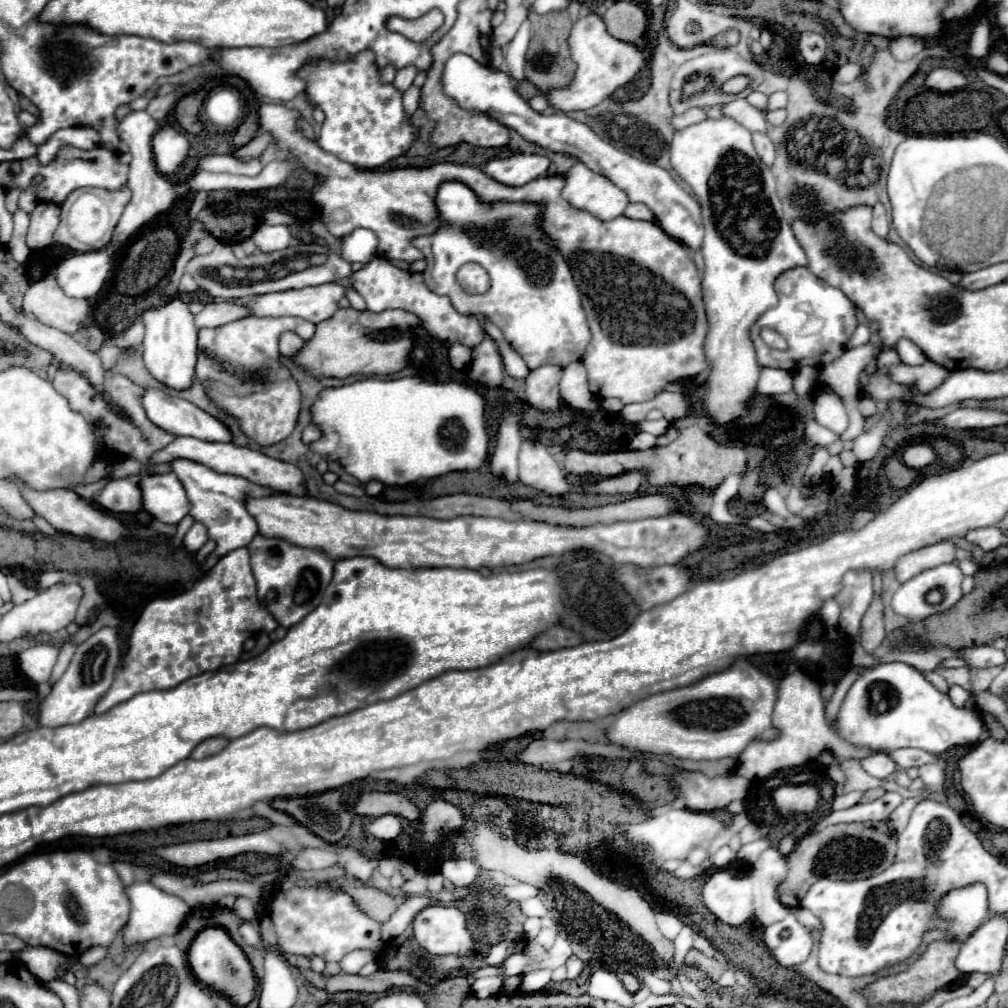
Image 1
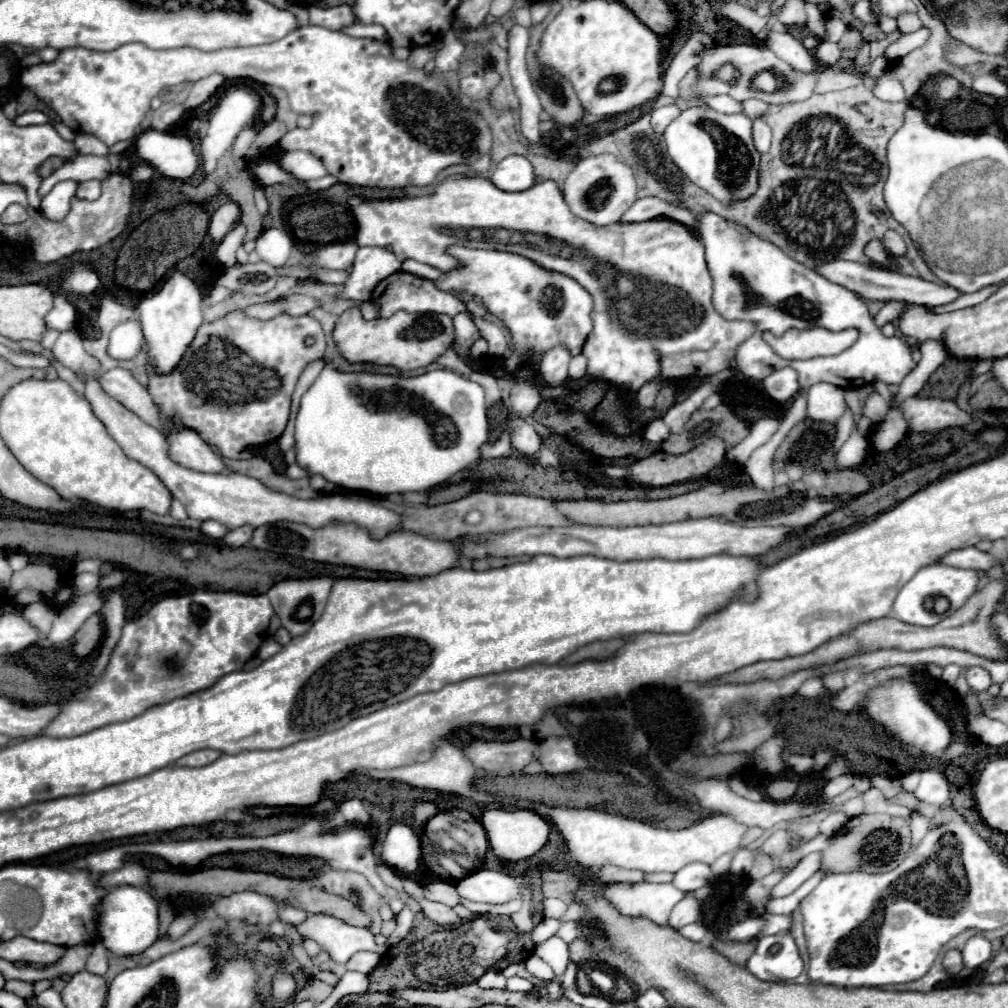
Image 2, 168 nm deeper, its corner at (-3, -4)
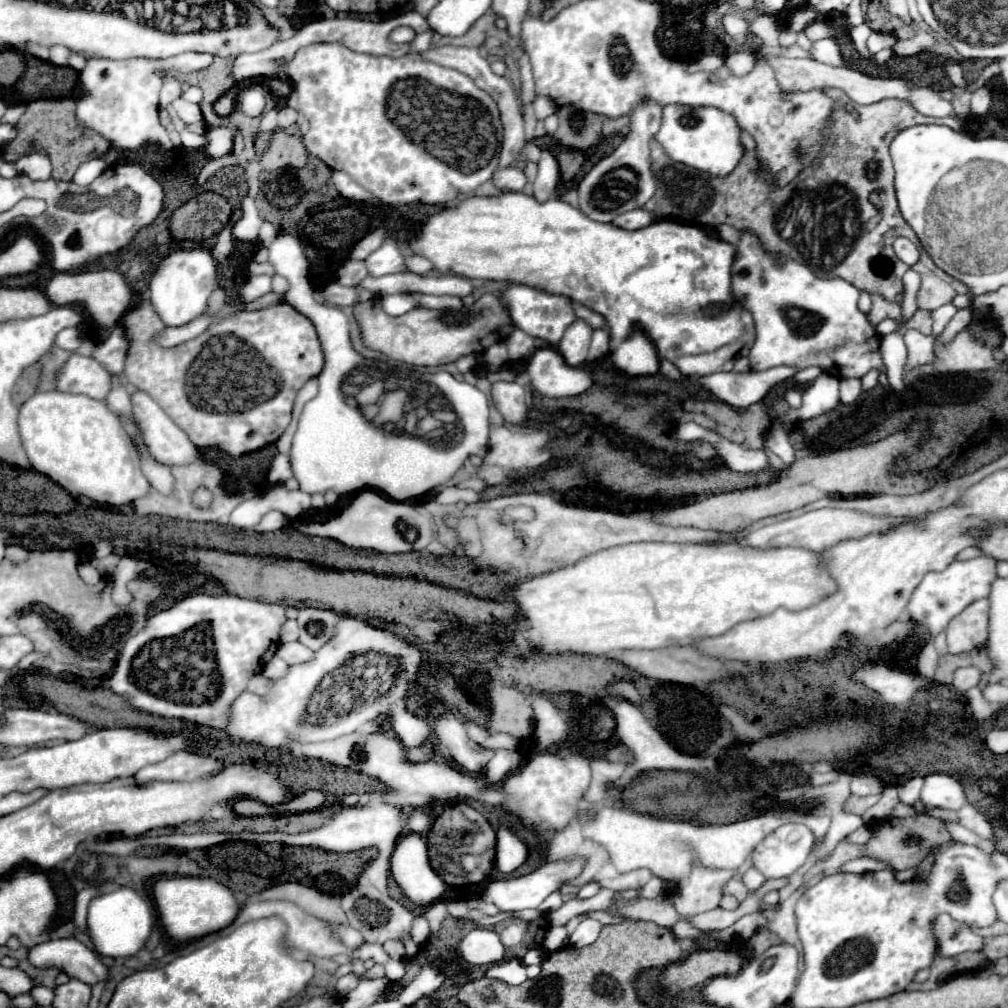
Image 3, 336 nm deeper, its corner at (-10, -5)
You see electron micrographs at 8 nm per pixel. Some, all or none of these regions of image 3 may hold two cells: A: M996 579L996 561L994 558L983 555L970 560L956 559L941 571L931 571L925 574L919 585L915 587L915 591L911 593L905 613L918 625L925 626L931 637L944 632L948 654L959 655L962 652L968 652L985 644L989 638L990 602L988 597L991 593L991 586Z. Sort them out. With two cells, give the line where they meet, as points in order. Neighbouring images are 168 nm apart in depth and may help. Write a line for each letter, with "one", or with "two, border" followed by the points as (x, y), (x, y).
A: two, border (987, 598), (982, 597), (973, 601), (948, 623), (944, 631)

